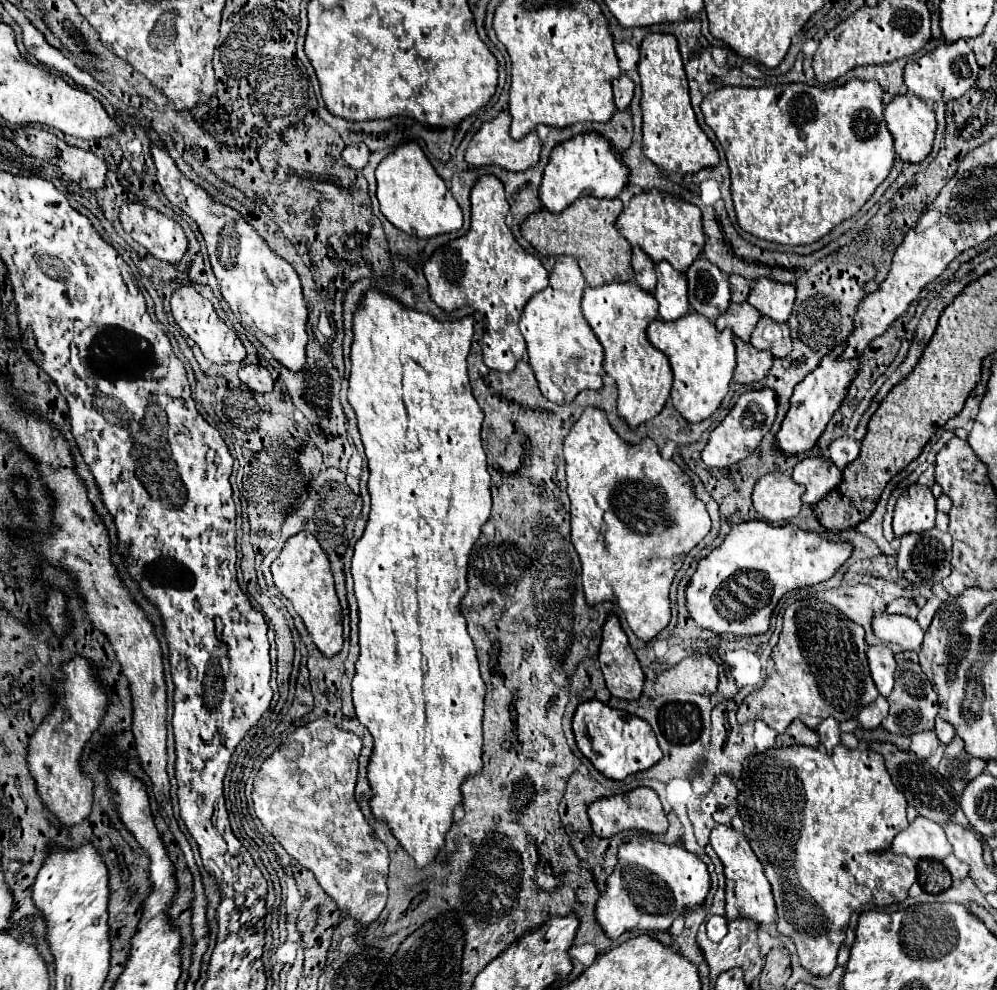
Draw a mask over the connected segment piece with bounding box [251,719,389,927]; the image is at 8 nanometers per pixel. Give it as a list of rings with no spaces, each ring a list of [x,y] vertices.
[[[325,719],[311,721],[297,727],[285,743],[265,759],[255,783],[253,783],[253,807],[259,821],[267,831],[285,847],[285,851],[295,857],[305,869],[313,871],[323,891],[337,903],[343,917],[355,919],[361,927],[377,921],[387,903],[387,867],[389,853],[385,845],[371,837],[371,827],[367,825],[359,805],[355,803],[355,783],[357,783],[357,759],[361,753],[361,739],[351,731],[341,731]]]

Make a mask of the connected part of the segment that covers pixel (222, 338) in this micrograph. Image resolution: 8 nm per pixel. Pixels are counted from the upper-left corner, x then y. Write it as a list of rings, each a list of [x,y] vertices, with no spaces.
[[[177,289],[171,295],[171,313],[177,321],[177,325],[189,335],[193,333],[193,341],[199,345],[203,355],[211,359],[213,363],[241,363],[245,359],[245,347],[237,339],[235,331],[229,329],[215,313],[209,299],[201,297],[195,289]]]

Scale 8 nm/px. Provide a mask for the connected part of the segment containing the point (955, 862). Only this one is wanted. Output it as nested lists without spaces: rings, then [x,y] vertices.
[[[955,855],[945,857],[945,859],[943,859],[943,865],[949,869],[949,873],[951,873],[951,877],[953,877],[955,881],[965,879],[965,877],[967,877],[967,873],[969,873],[969,865],[967,865],[967,863],[963,863],[963,861],[959,861]]]

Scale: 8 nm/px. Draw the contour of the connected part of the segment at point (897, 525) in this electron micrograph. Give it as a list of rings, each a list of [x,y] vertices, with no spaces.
[[[923,485],[907,487],[895,503],[895,515],[893,515],[895,537],[933,529],[935,515],[937,509],[935,509],[935,497],[931,495],[931,489]]]

